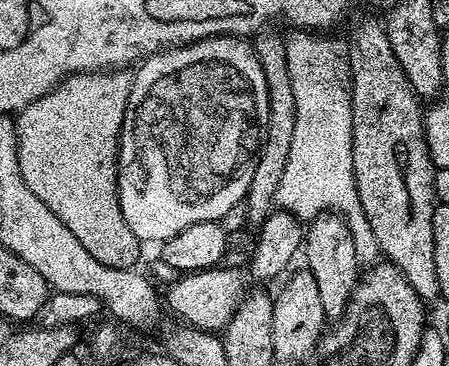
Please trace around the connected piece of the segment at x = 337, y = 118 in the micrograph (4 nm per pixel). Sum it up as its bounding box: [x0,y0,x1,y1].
[275,30,381,265]

